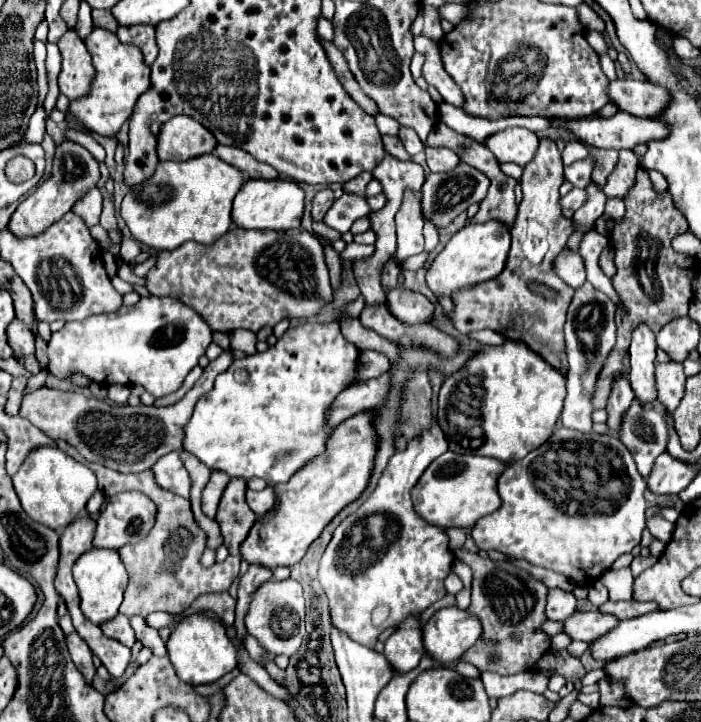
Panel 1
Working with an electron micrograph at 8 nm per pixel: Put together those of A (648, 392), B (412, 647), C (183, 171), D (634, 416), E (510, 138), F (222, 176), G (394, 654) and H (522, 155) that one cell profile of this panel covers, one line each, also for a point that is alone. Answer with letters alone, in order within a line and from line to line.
A
B G
C F
D
E H

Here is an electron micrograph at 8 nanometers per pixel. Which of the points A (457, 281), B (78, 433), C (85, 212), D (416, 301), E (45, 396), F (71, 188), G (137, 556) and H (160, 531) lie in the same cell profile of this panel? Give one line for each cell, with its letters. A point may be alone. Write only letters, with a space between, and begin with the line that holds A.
A
B E
C
D
F
G H

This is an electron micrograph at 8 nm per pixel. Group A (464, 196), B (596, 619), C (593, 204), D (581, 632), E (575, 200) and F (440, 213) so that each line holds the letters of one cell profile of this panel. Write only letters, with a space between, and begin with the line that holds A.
A F
B D
C
E

